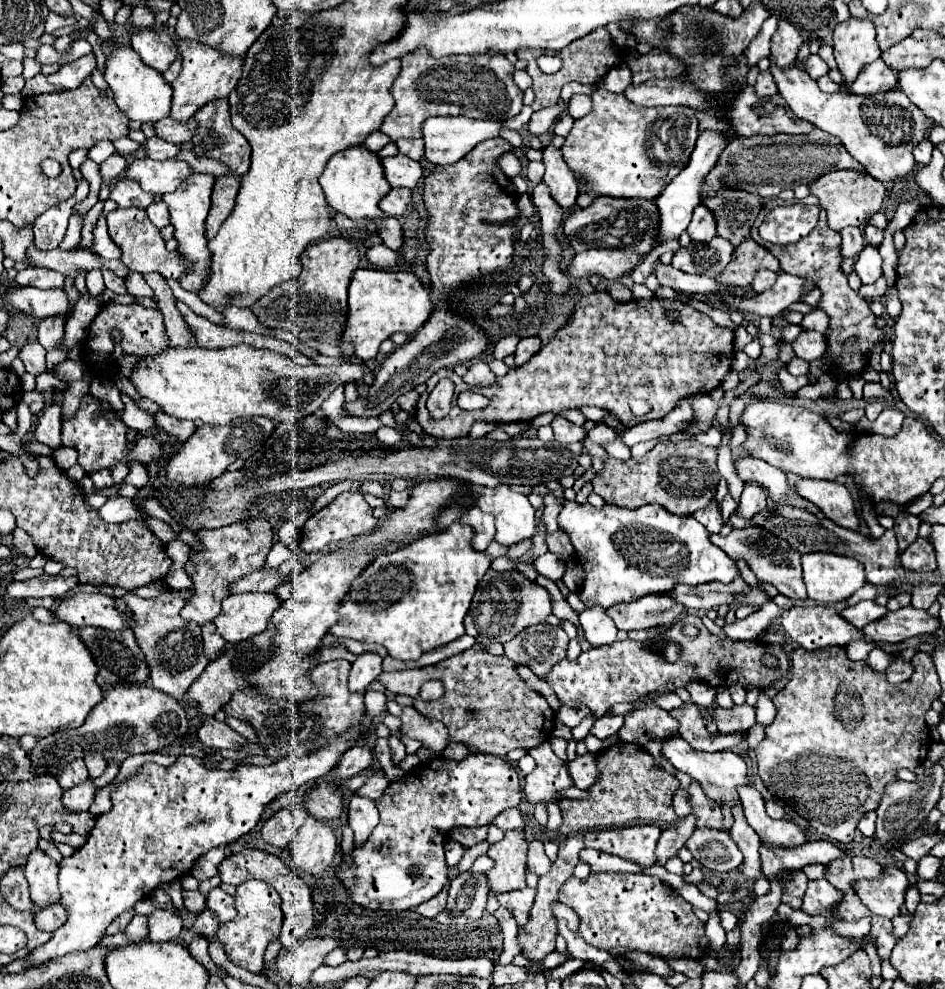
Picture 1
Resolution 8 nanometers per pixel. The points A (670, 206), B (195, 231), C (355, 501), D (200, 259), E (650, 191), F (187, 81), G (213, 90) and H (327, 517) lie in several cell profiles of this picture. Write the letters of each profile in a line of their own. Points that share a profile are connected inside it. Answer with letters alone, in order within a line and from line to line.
A
B D
C H
E
F G

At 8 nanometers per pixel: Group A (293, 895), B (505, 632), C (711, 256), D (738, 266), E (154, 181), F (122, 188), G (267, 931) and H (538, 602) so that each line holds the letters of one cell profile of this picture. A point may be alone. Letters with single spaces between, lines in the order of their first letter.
A
B H
C
D
E
F
G

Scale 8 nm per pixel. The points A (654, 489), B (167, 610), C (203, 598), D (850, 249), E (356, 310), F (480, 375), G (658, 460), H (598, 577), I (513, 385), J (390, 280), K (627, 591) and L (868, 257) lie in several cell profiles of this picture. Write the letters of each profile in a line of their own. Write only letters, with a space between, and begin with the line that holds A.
A G
B
C
D
E J
F
H K
I
L

